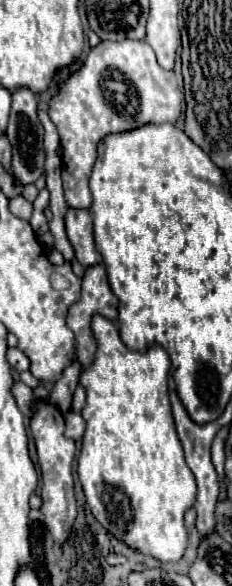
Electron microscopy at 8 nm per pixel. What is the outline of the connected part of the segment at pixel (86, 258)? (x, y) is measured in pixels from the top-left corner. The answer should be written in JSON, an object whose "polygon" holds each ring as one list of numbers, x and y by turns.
{"polygon":[[70,207,64,217,68,239,76,251,76,259,82,267,102,263,100,253,94,247,94,233,92,233,92,215,88,209,74,209]]}

